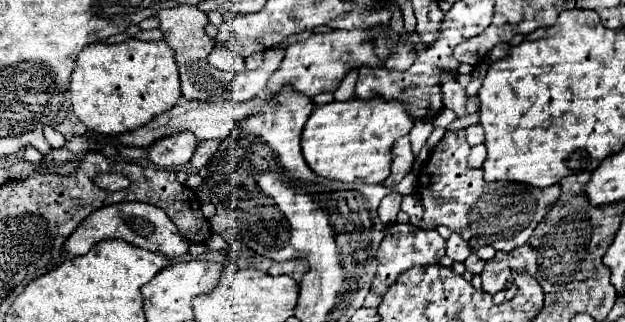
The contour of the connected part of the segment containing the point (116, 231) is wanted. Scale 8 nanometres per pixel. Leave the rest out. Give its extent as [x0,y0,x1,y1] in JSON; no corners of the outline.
[64,203,190,257]

